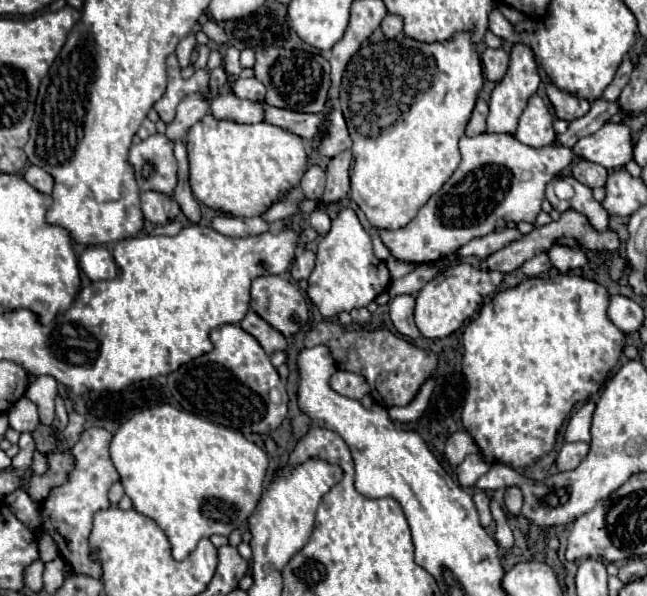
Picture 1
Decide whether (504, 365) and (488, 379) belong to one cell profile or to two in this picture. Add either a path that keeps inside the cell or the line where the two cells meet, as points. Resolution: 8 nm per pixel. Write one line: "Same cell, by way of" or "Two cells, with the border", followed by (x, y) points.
Same cell, by way of (494, 369)

